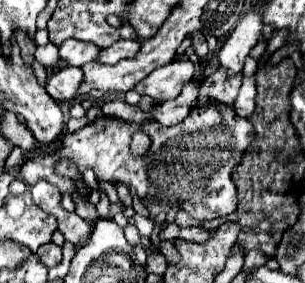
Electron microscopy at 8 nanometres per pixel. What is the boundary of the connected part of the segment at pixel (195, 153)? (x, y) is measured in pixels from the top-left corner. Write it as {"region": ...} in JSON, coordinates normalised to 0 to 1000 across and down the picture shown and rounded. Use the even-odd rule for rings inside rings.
{"region":[[[767,399],[767,442],[748,442],[741,428],[721,428],[708,449],[675,463],[630,463],[623,470],[623,420],[538,449],[505,428],[479,428],[466,442],[407,428],[387,413],[321,413],[315,428],[289,435],[249,470],[216,470],[197,491],[197,519],[177,534],[131,527],[111,555],[85,562],[66,590],[66,625],[111,654],[118,640],[144,633],[164,640],[177,661],[190,661],[197,682],[216,682],[249,717],[249,753],[289,781],[315,781],[315,731],[295,717],[295,682],[262,682],[262,654],[236,625],[203,625],[184,611],[190,569],[223,562],[249,583],[256,611],[275,611],[289,597],[308,604],[321,654],[334,647],[393,647],[420,668],[439,668],[446,689],[472,710],[472,731],[485,739],[485,774],[511,781],[525,753],[544,760],[544,781],[531,788],[531,809],[570,788],[570,767],[584,746],[610,746],[623,767],[649,781],[708,774],[728,760],[748,760],[774,739],[774,668],[754,640],[754,583],[761,569],[741,569],[734,541],[807,541],[807,519],[833,491],[833,449],[807,413],[787,413]],[[439,470],[479,470],[492,484],[492,527],[472,548],[439,548],[426,534],[426,498]],[[702,512],[748,512],[748,527],[708,527]]]}

